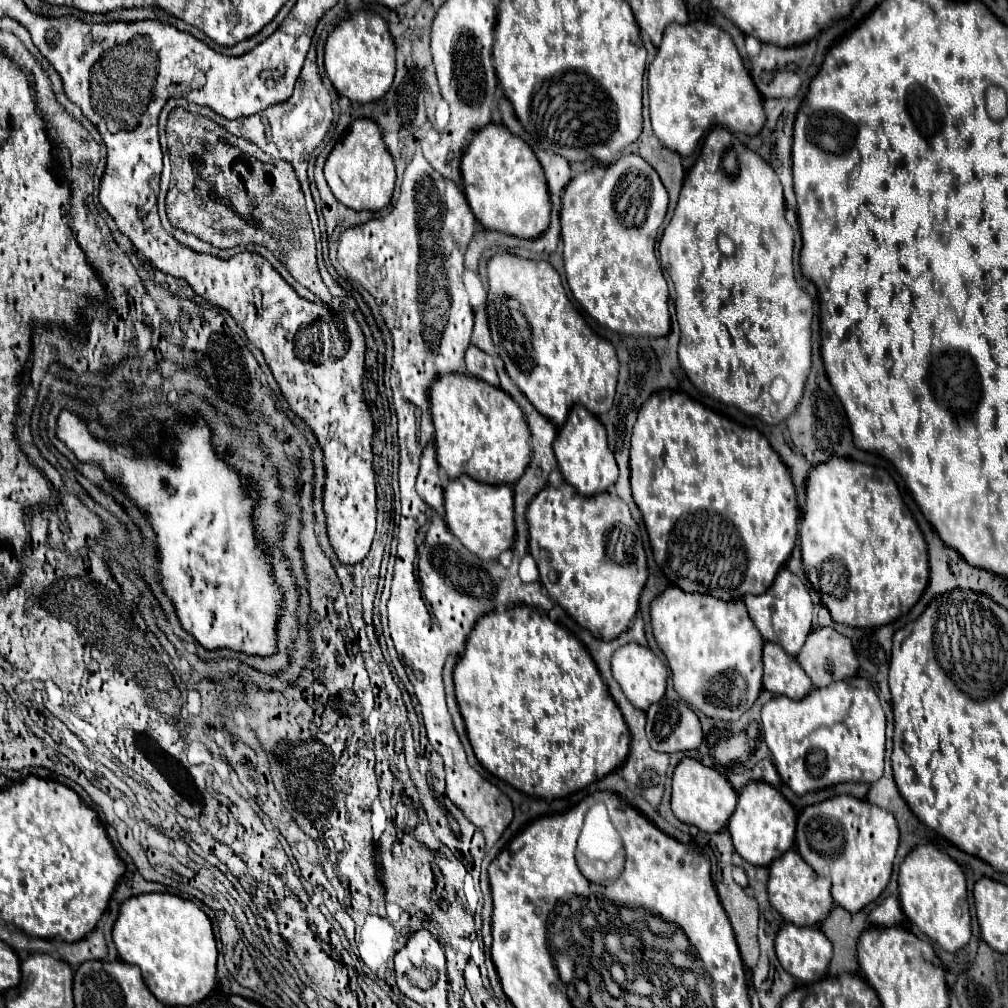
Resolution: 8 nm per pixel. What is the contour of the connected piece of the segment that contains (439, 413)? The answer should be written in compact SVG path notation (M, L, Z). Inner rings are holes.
M465 374L439 376L429 392L435 426L437 462L449 478L461 474L485 484L515 484L531 462L531 432L527 420L503 390Z

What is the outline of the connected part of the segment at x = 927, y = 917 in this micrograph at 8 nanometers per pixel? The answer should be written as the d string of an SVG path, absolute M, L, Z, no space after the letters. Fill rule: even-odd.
M933 844L915 848L899 870L899 900L905 916L947 952L957 952L971 938L967 880L959 864Z

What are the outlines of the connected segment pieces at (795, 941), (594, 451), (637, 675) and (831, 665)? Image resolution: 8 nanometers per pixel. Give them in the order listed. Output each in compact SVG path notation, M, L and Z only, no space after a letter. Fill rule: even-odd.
M785 924L775 940L781 966L797 980L811 984L827 976L833 948L819 928L799 928Z
M573 406L573 410L569 412L569 420L563 424L563 428L557 434L553 450L557 452L557 462L563 478L581 496L593 496L605 492L617 482L619 468L607 446L605 426L585 406Z
M635 642L625 644L613 654L611 666L613 666L615 680L621 684L623 694L629 698L629 702L635 704L635 708L647 710L651 704L663 698L665 688L667 688L667 668L649 648Z
M829 626L817 628L807 636L797 660L817 688L851 678L859 668L851 640Z

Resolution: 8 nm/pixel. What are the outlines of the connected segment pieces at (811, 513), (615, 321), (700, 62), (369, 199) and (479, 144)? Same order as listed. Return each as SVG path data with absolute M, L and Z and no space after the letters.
M832 458L819 464L805 484L807 506L801 520L803 566L833 620L857 628L879 628L901 616L921 598L929 582L929 554L923 532L905 506L887 470L853 460Z
M625 154L619 160L615 160L613 164L607 166L599 166L595 164L591 170L575 176L569 186L565 188L563 194L563 212L561 212L561 240L563 240L563 258L565 258L565 272L567 272L567 282L569 288L573 292L573 296L577 298L577 302L603 326L607 326L609 330L621 332L621 334L631 334L631 336L665 336L671 328L669 322L669 310L667 310L667 282L665 276L661 272L661 264L655 258L655 238L657 238L657 230L665 218L667 212L667 190L661 184L657 172L645 164L645 160L641 160L641 156L637 154Z
M707 22L671 24L665 30L665 36L657 50L655 60L649 66L647 82L649 82L649 106L651 106L651 122L653 122L655 136L665 146L669 146L669 150L679 152L681 156L693 154L699 142L717 126L723 126L731 132L755 136L761 132L765 124L763 98L757 92L751 80L751 74L745 70L743 60L731 36L713 24L707 24Z
M359 118L347 128L345 136L335 144L327 158L325 178L337 200L353 210L383 210L391 202L395 188L395 164L383 142L381 128L373 120Z
M491 122L473 136L461 160L461 174L467 202L483 228L517 238L537 238L547 230L551 202L543 168L535 152L503 124Z

